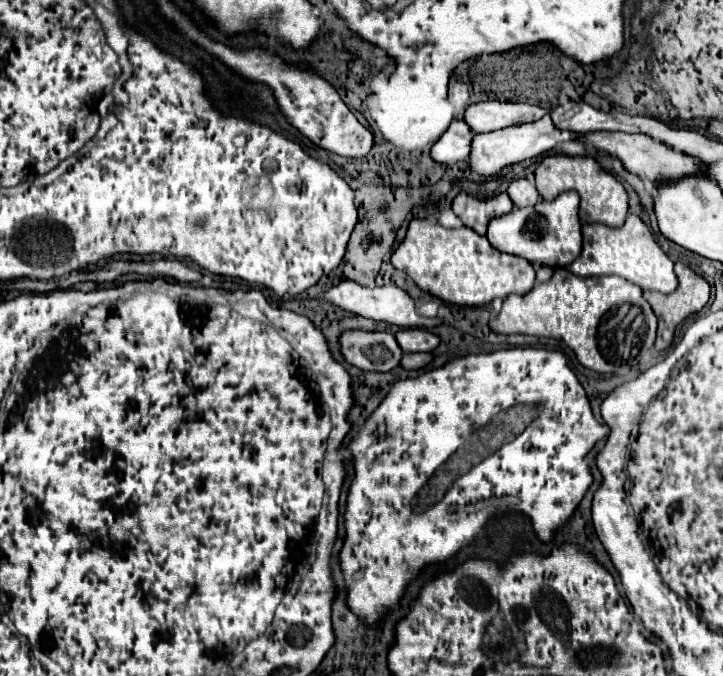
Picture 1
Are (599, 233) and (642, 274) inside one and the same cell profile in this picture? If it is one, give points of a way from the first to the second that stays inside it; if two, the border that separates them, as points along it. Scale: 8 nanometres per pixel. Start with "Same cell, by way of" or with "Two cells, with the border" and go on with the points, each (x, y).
Same cell, by way of (614, 260), (631, 263)

